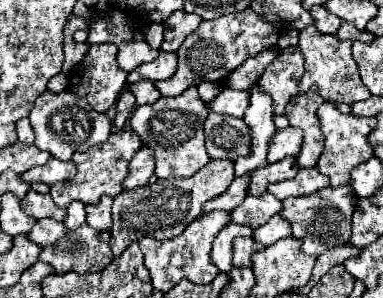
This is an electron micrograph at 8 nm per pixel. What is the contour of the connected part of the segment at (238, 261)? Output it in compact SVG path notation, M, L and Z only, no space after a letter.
M238 236L238 238L234 238L234 260L232 260L232 264L234 266L250 266L252 262L250 262L250 256L252 256L252 252L256 252L256 250L262 250L264 246L262 244L258 244L254 238L244 238L244 236Z

